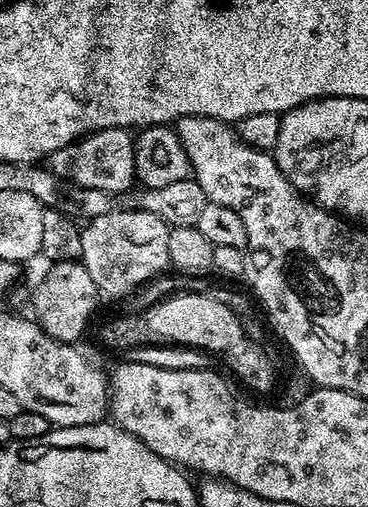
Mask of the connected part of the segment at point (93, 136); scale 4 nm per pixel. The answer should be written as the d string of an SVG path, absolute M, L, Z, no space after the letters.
M127 128L91 131L77 143L69 143L64 149L56 149L48 156L50 174L66 183L84 189L100 189L118 197L129 192L136 183L136 157L134 156L135 136Z

